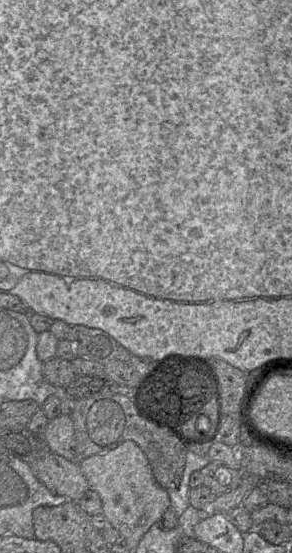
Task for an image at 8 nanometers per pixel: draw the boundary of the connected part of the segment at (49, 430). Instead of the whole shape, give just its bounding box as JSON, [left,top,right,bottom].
[43,414,75,461]

